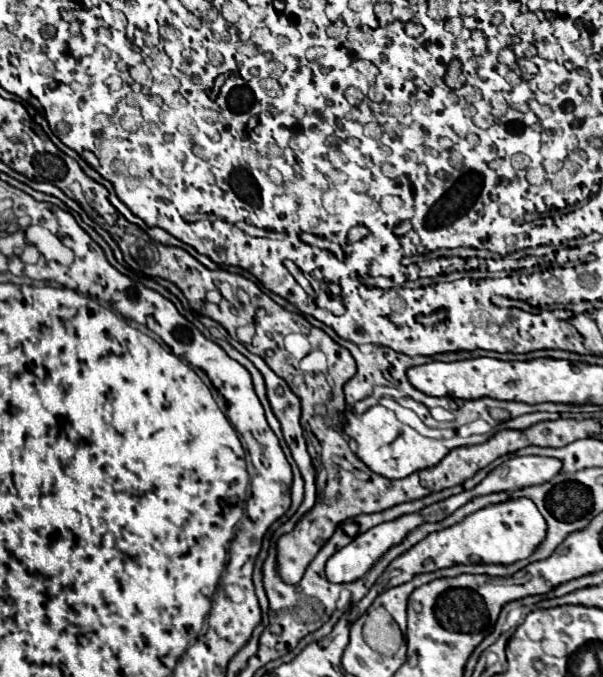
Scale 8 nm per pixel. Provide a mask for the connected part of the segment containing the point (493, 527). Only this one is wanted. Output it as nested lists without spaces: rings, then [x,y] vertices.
[[[529,498],[507,500],[501,504],[477,510],[475,514],[467,516],[463,522],[451,528],[429,534],[425,540],[415,544],[411,550],[395,558],[383,572],[381,582],[385,588],[395,588],[395,586],[409,582],[417,574],[435,572],[435,570],[449,568],[455,564],[469,564],[471,556],[475,564],[509,566],[517,560],[529,558],[537,550],[537,546],[545,540],[545,536],[547,536],[547,522]]]

